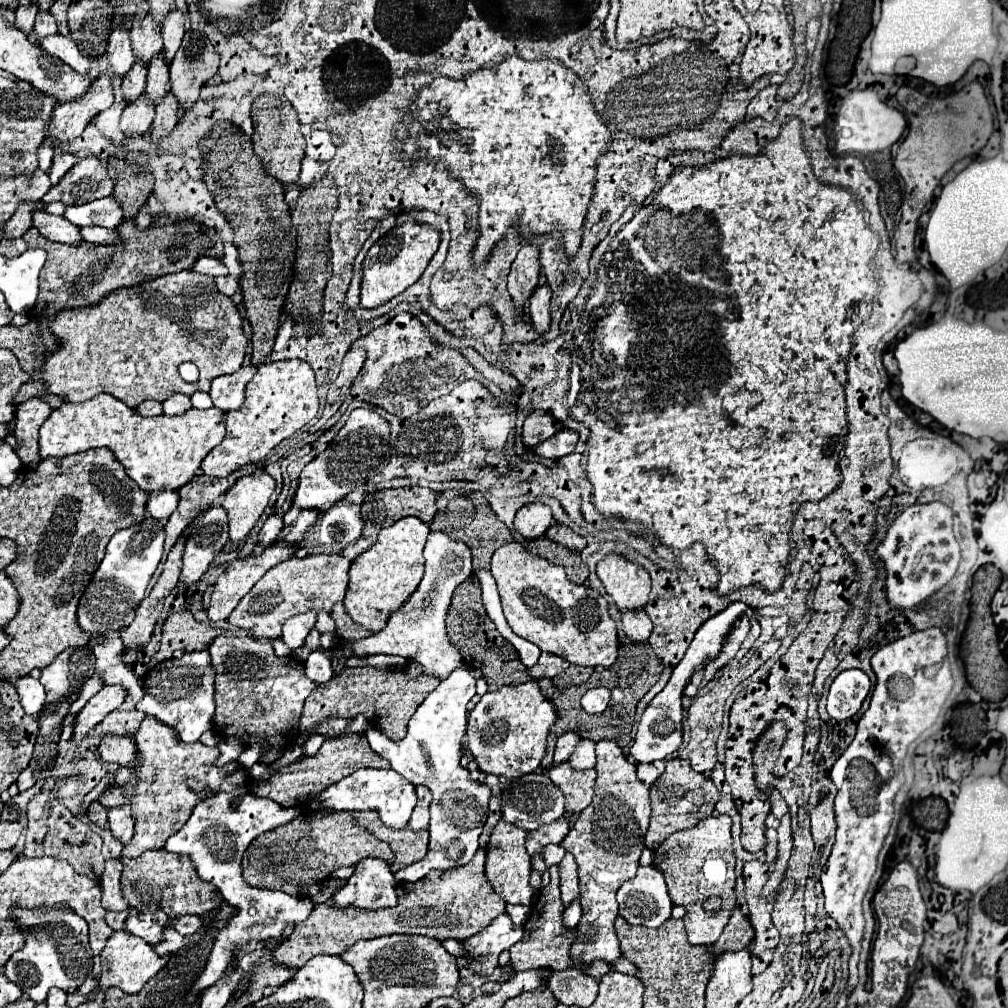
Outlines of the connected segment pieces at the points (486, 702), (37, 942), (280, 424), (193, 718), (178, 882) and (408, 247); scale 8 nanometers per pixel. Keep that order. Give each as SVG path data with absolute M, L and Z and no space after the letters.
M537 680L517 686L503 686L495 692L483 694L469 712L467 744L481 772L519 778L523 774L535 772L535 768L541 764L545 756L547 734L555 718L555 708L541 694Z
M51 908L51 910L15 910L17 920L21 920L23 932L27 936L25 946L15 952L7 966L5 974L11 982L21 986L23 992L33 1002L45 1002L51 988L77 990L93 968L93 952L89 948L88 924L73 910Z
M281 360L281 362L269 362L269 364L261 364L255 372L255 376L251 378L251 382L245 388L245 402L239 410L233 410L225 416L225 424L227 424L227 434L223 438L223 442L219 446L215 446L207 458L201 464L203 474L213 476L213 478L225 478L231 472L235 472L237 468L249 464L249 462L261 462L281 440L285 440L287 436L291 436L293 432L297 432L299 428L303 428L309 420L313 420L317 416L319 410L319 398L317 398L317 384L315 384L315 374L311 370L311 366L305 360Z
M207 650L201 652L183 652L179 658L165 660L151 668L143 680L145 698L137 704L137 710L155 716L163 724L175 728L183 742L195 742L199 736L213 728L215 714L215 670Z
M149 850L139 858L123 860L123 896L139 912L163 910L169 916L179 914L197 914L201 916L207 910L215 910L221 904L219 890L197 876L193 860L183 854L173 854L167 850Z
M403 222L401 226L391 228L385 232L367 252L363 262L363 284L361 284L361 306L363 308L377 308L389 302L393 296L407 290L429 264L429 258L437 252L441 242L439 230L429 224L419 222Z

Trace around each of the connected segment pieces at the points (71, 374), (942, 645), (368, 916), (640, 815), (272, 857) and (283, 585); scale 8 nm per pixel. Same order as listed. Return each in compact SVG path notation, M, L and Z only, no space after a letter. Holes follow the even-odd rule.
M181 270L109 292L103 302L93 306L59 310L51 322L51 334L57 338L59 346L43 362L39 372L47 382L47 392L61 396L67 402L85 402L105 392L119 398L129 408L137 408L145 400L163 402L177 392L187 396L193 396L197 390L209 392L209 386L217 376L233 374L241 368L249 344L235 302L217 290L213 276L197 274L193 270ZM183 362L193 362L199 368L197 382L189 384L179 376L179 364Z
M939 628L913 632L889 642L877 650L871 658L871 666L877 676L871 704L857 722L855 740L831 770L831 780L837 786L837 840L821 874L825 910L845 932L853 948L845 996L851 994L857 984L857 960L865 926L861 900L875 874L877 854L893 820L893 798L901 788L901 778L895 774L891 756L899 756L899 762L905 758L909 744L935 724L941 706L953 688L947 638Z
M481 834L481 842L479 842L479 850L477 850L477 854L473 856L473 860L469 862L469 864L465 864L465 866L459 866L459 868L453 868L453 870L447 870L447 872L439 872L439 870L433 870L433 872L429 872L423 880L419 880L419 882L415 882L415 884L397 884L397 906L395 908L379 908L379 910L365 910L365 908L355 908L355 906L347 906L347 908L337 908L337 906L333 906L333 902L323 902L323 904L317 904L315 908L313 908L313 912L309 914L309 918L305 920L305 922L301 922L301 924L297 924L297 928L295 928L295 932L293 932L293 936L287 940L287 942L283 942L279 948L275 948L273 950L273 960L277 962L277 964L283 964L283 966L289 966L289 968L301 968L301 966L305 966L305 962L307 960L311 960L313 956L317 956L317 954L333 954L333 956L341 956L345 950L349 950L355 942L359 942L359 940L371 940L371 938L379 938L379 936L387 936L387 934L423 934L423 936L431 936L431 938L437 938L437 940L445 940L445 938L455 938L457 942L463 942L463 940L467 940L467 938L471 938L471 936L475 936L475 934L479 934L487 924L491 924L491 920L493 918L497 918L499 914L503 914L505 912L505 900L489 886L489 880L485 878L485 858L487 858L487 842L489 842L489 836L487 836L487 840L483 842L483 834Z
M613 740L597 742L597 784L593 802L581 812L575 826L563 838L561 846L571 852L579 866L579 900L583 906L583 918L577 926L577 942L571 954L577 964L605 960L613 964L619 956L619 940L613 930L617 918L617 888L633 878L639 866L639 856L645 848L645 832L649 828L651 804L649 788L637 778L635 764L631 764L621 748Z
M303 812L285 826L263 832L255 838L253 844L249 844L249 850L243 854L243 878L257 888L281 890L291 896L305 896L309 886L323 884L331 872L343 866L355 866L369 856L383 858L389 864L395 858L389 844L381 842L369 830L357 826L351 820L351 812Z
M341 554L289 558L267 570L267 574L251 588L251 592L241 598L237 608L231 612L229 622L253 632L255 638L279 638L281 626L287 618L305 610L331 612L335 602L345 596L349 582L349 566L351 562Z

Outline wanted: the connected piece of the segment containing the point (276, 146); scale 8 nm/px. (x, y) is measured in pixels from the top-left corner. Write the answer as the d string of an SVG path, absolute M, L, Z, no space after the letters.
M263 94L253 102L251 116L253 116L253 124L255 124L255 132L251 136L253 146L255 146L255 154L263 160L269 174L273 174L283 186L297 184L301 160L305 154L305 138L299 130L301 124L299 124L297 112L293 110L291 102L283 96Z

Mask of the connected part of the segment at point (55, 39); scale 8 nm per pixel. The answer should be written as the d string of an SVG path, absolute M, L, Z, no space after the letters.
M53 34L53 36L41 40L41 48L45 52L61 58L65 64L69 64L71 68L75 68L79 74L87 74L87 70L89 70L89 58L77 48L77 44L73 42L71 36Z

